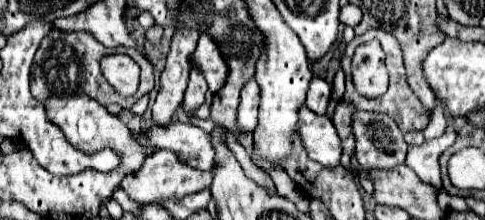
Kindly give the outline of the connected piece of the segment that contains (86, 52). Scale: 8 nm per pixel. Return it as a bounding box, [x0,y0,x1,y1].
[31,28,155,108]

